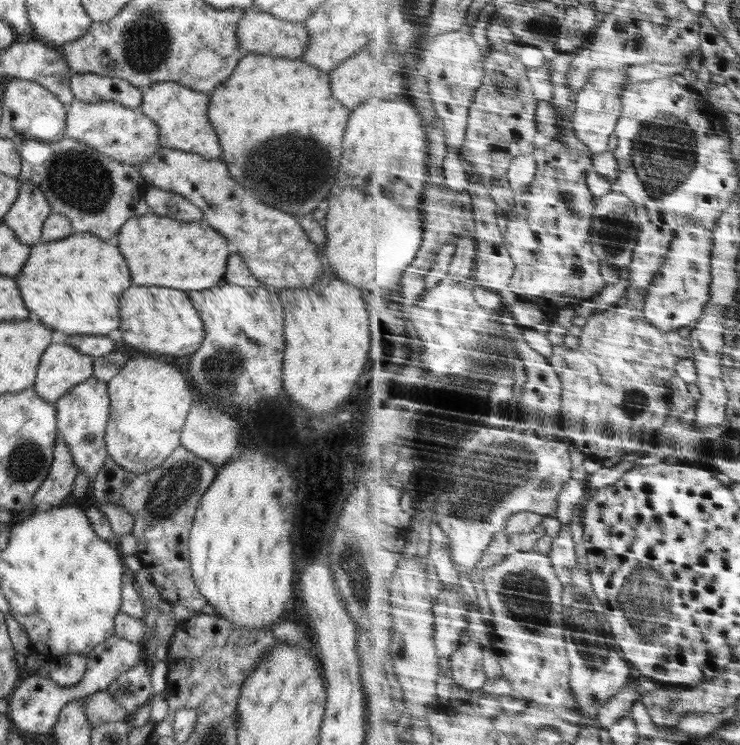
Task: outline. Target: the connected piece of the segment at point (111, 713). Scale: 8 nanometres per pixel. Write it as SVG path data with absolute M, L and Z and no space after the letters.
M107 690L96 691L87 697L86 713L92 727L96 723L124 720L130 716L126 709L112 699L112 695Z

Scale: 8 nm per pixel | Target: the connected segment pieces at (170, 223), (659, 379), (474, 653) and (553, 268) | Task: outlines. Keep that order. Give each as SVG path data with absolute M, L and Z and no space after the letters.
M151 211L126 220L118 235L120 254L126 259L131 284L160 286L182 291L212 288L224 279L228 260L227 240L206 221L174 221Z
M634 286L629 290L626 304L612 306L592 314L579 336L581 347L557 346L556 354L551 358L563 381L562 424L566 430L570 430L570 438L576 446L580 446L580 450L594 450L586 452L588 456L612 458L632 452L648 452L656 446L658 430L666 424L666 420L671 420L670 399L672 401L675 393L673 379L677 376L676 364L681 358L684 360L693 356L693 340L691 336L682 336L678 330L665 333L646 318L645 302L648 293L649 288Z
M478 642L464 644L452 658L454 680L468 690L480 690L488 682L484 670L484 646Z
M562 51L549 55L546 65L550 65L553 70L556 86L556 97L550 102L556 108L558 120L562 121L560 128L564 129L564 133L552 139L546 148L536 148L534 151L538 162L538 178L528 194L516 196L516 210L510 216L510 230L505 240L517 264L508 289L516 293L519 300L539 304L550 315L566 306L575 307L583 300L596 300L608 286L600 270L601 260L594 254L592 246L592 216L596 204L586 182L586 172L594 168L594 152L580 140L574 129L579 96L570 89L568 77L571 62L576 57L577 53Z

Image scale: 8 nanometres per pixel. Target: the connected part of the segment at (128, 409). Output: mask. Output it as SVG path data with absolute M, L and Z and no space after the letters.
M149 354L130 358L120 368L118 374L107 382L110 397L110 416L105 428L105 447L107 456L130 474L144 474L160 466L175 448L180 444L184 421L190 412L192 401L195 400L191 384L184 374L160 360L155 360Z

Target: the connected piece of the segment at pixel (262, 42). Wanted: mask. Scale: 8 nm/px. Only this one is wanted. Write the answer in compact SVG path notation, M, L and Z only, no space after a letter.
M254 4L243 9L243 11L244 14L238 21L238 28L236 29L240 48L247 50L248 53L280 56L290 60L301 58L309 43L309 34L305 23L276 18L267 12L262 12L262 9Z

